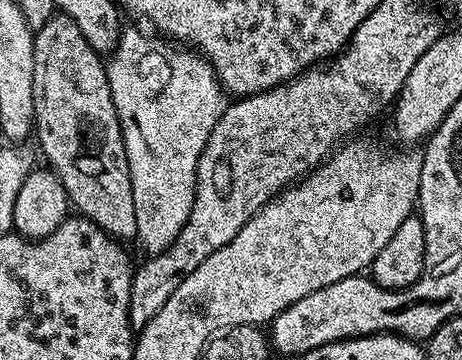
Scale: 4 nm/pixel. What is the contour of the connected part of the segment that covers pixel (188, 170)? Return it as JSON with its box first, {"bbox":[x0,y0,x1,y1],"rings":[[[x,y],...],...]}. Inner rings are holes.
{"bbox":[106,28,230,255],"rings":[[[125,28],[114,52],[107,58],[106,68],[110,99],[114,99],[114,111],[118,111],[122,143],[126,147],[126,159],[130,167],[136,220],[135,240],[140,241],[142,248],[149,249],[149,254],[155,255],[178,239],[186,219],[190,219],[196,198],[198,159],[202,155],[202,147],[206,147],[206,139],[210,139],[210,131],[214,131],[214,123],[218,123],[230,104],[230,97],[221,89],[216,72],[203,55],[155,32],[147,32]]]}

